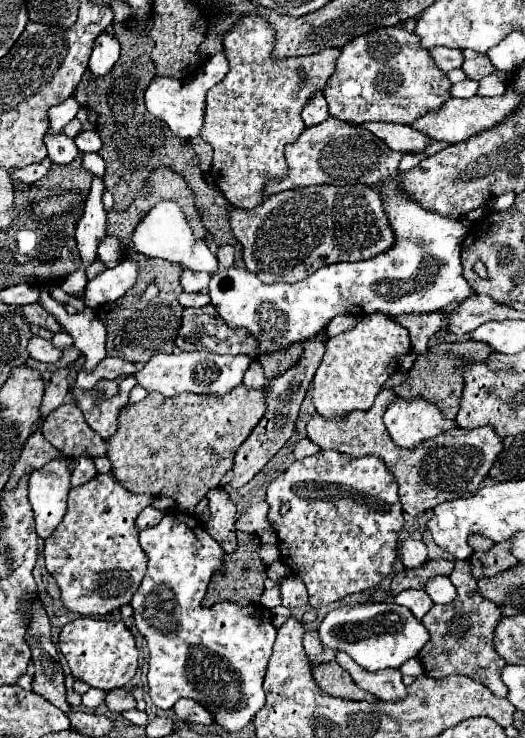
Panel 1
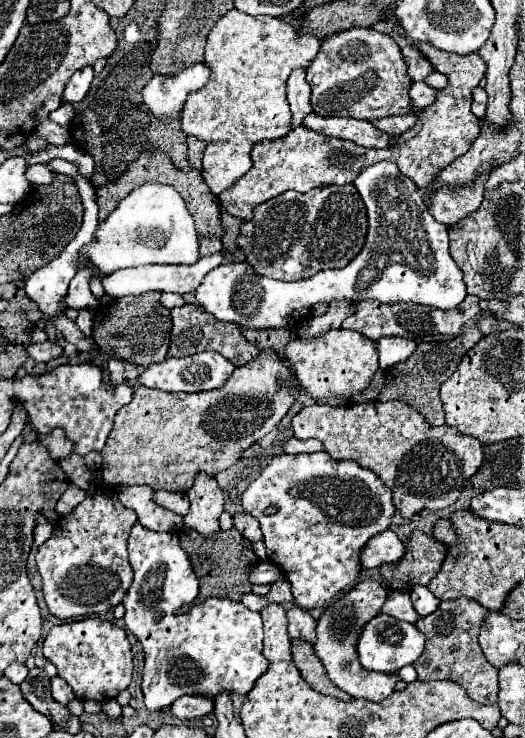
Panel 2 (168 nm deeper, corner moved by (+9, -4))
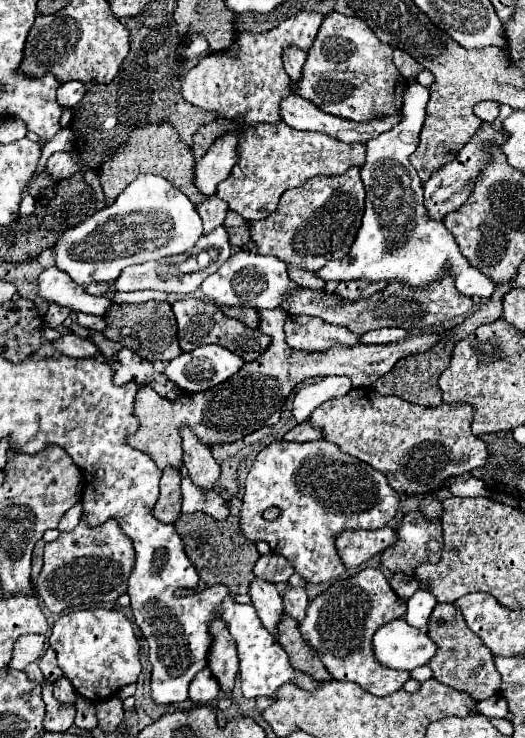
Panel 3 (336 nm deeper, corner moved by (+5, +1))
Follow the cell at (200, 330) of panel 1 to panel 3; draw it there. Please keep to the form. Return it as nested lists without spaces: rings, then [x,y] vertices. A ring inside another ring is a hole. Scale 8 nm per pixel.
[[[181,299],[173,303],[173,313],[177,319],[177,327],[179,327],[179,345],[181,351],[193,351],[201,345],[221,345],[227,347],[229,351],[237,353],[241,359],[245,361],[253,361],[257,359],[267,347],[269,347],[269,337],[263,335],[259,329],[249,329],[245,327],[241,321],[225,317],[225,313],[221,313],[221,309],[209,301],[201,301],[201,299]]]

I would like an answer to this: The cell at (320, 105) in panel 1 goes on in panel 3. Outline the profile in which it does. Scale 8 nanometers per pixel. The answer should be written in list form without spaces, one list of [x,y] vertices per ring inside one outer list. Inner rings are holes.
[[[287,49],[285,51],[285,69],[295,85],[301,81],[305,59],[307,59],[307,53],[301,49]]]

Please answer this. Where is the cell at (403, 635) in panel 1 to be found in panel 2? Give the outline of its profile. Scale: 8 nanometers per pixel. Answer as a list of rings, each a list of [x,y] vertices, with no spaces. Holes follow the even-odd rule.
[[[387,614],[375,616],[361,632],[361,640],[357,644],[359,660],[365,670],[375,670],[375,672],[397,672],[407,664],[413,664],[425,648],[425,636],[415,628],[415,624],[407,622],[397,622],[395,618]]]

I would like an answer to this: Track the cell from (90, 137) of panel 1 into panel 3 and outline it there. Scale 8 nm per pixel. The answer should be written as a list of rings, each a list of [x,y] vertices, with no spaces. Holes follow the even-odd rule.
[[[53,153],[49,159],[47,159],[47,167],[45,171],[53,177],[53,179],[65,179],[69,177],[71,173],[79,171],[79,167],[73,163],[69,153]]]

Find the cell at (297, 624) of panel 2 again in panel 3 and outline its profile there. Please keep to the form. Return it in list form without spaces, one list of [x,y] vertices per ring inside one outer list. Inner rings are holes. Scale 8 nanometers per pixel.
[[[293,573],[293,577],[289,579],[291,589],[283,595],[283,605],[285,605],[285,613],[289,617],[293,617],[295,621],[303,621],[305,613],[307,613],[307,593],[305,593],[305,581]]]

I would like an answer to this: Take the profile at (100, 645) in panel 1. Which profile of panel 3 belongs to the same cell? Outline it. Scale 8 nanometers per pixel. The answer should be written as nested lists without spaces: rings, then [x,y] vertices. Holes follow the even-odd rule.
[[[87,609],[61,615],[51,629],[49,647],[57,653],[57,663],[75,691],[93,703],[113,697],[121,687],[135,683],[141,673],[133,623],[117,609]]]

